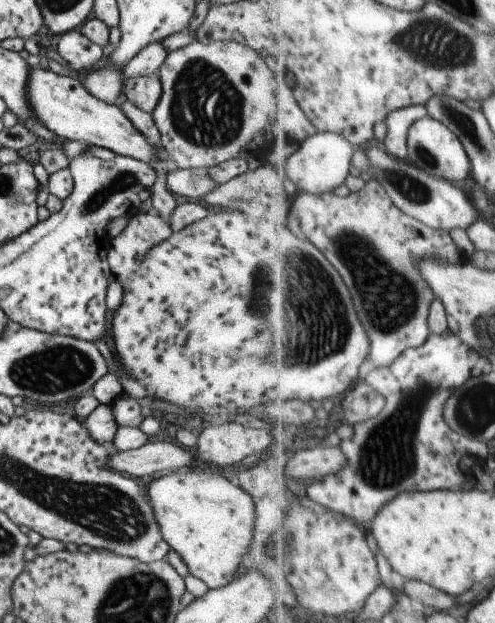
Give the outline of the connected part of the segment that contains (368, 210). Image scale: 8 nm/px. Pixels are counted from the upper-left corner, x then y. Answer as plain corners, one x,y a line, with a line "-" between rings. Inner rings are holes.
372,178
362,190
351,192
347,197
341,197
335,191
293,194
291,209
295,225
302,236
315,243
331,259
331,263
343,271
343,279
347,279
347,287
351,287
351,293
355,295
355,303
359,303
359,317
363,323
367,323
367,331
371,331
371,368
393,363
406,349
422,346
430,338
430,309
436,295
423,277
420,262
436,258
448,264
466,263
463,248
455,243
450,231
429,227
404,212
386,189

